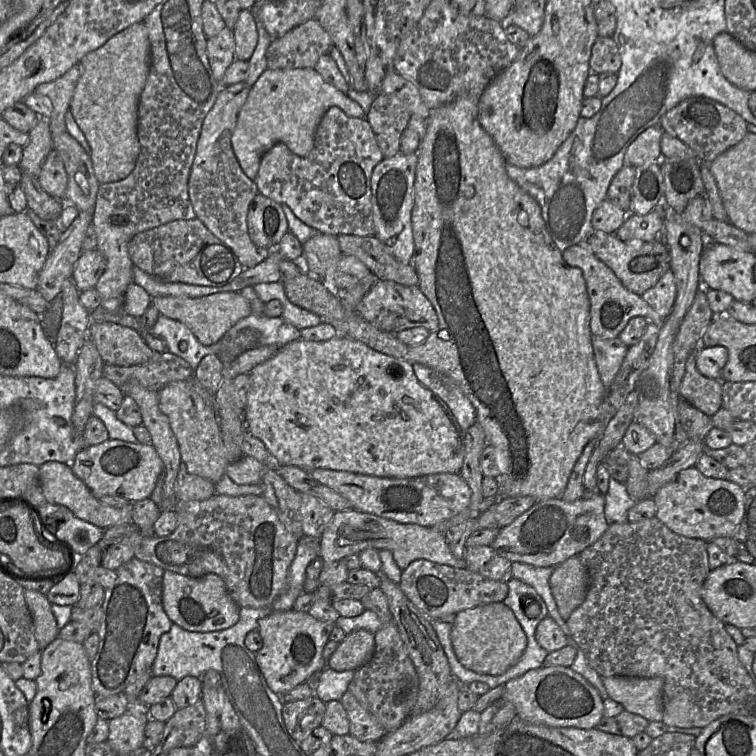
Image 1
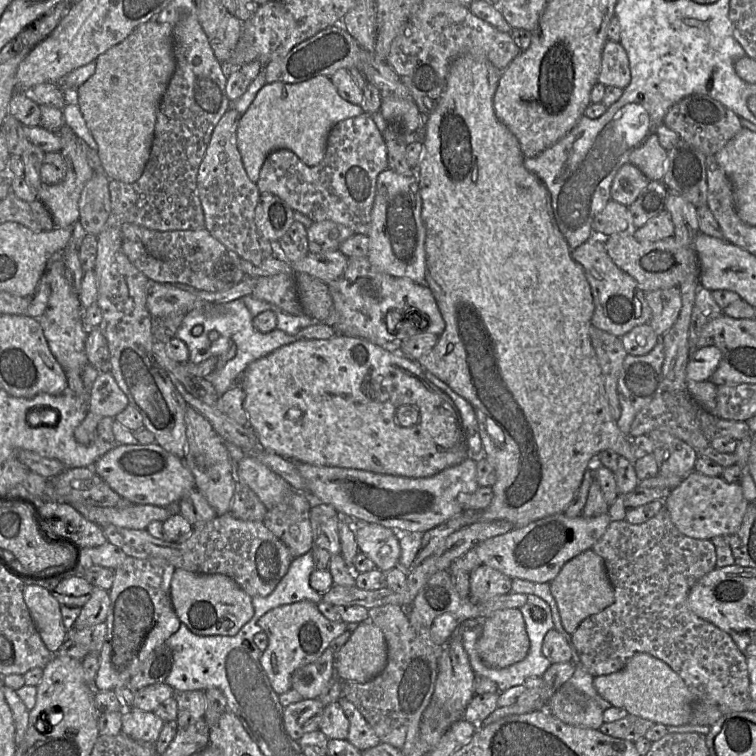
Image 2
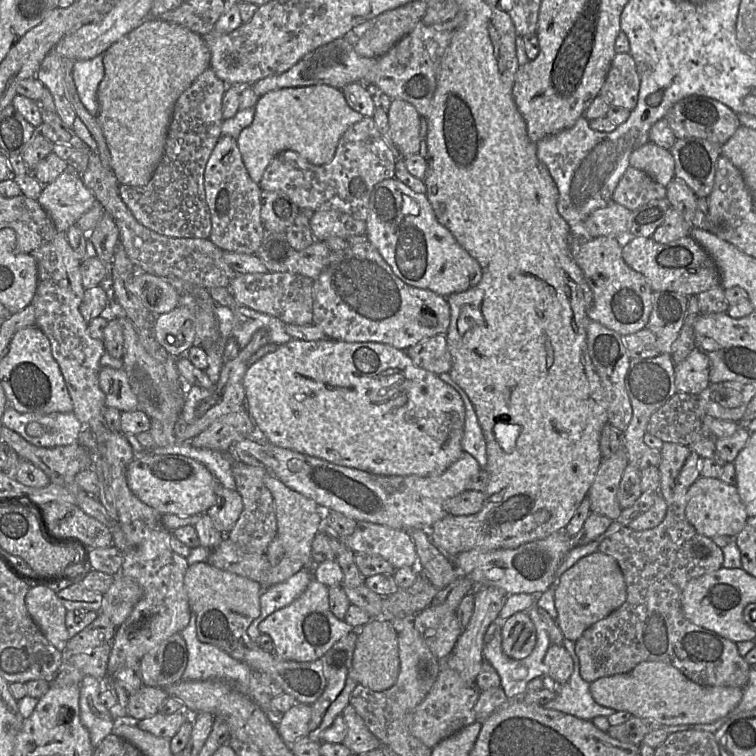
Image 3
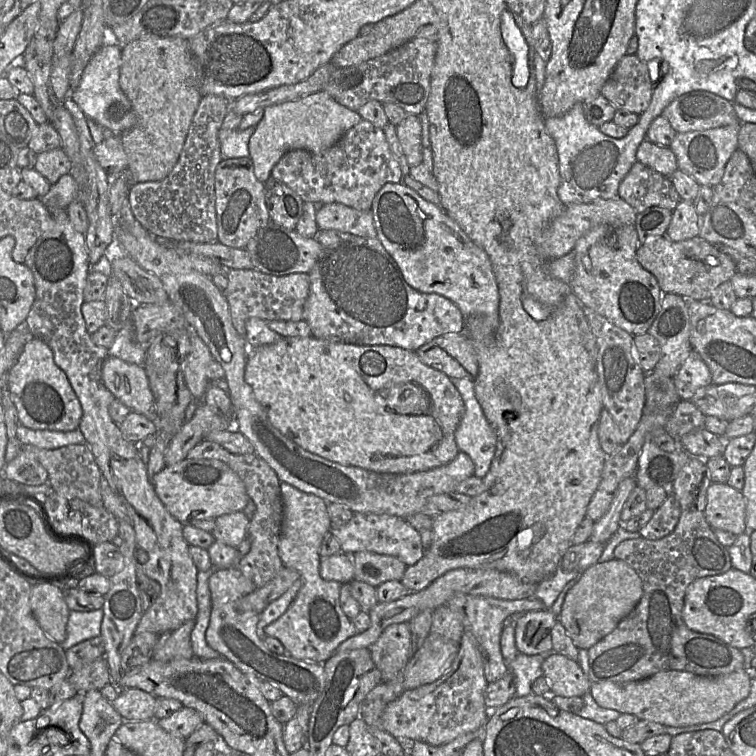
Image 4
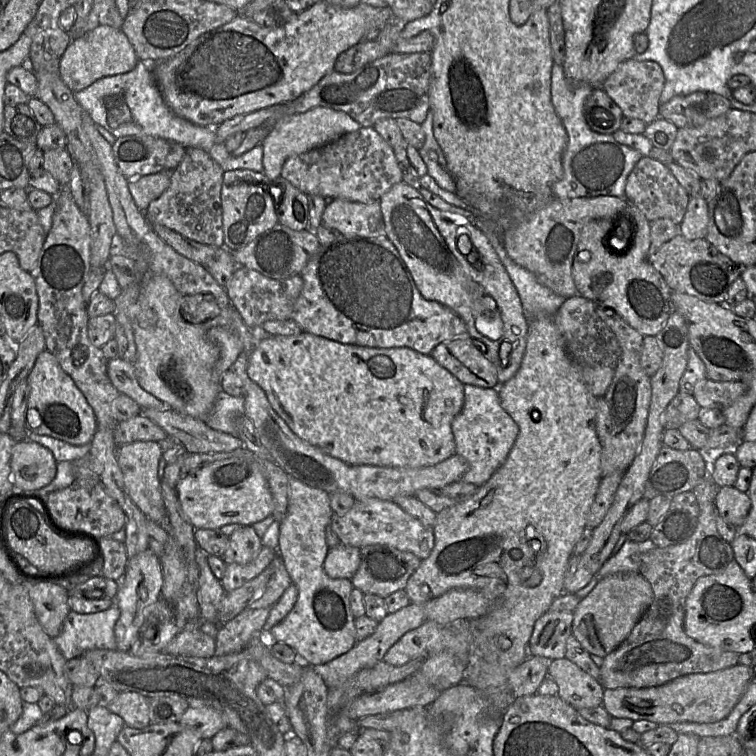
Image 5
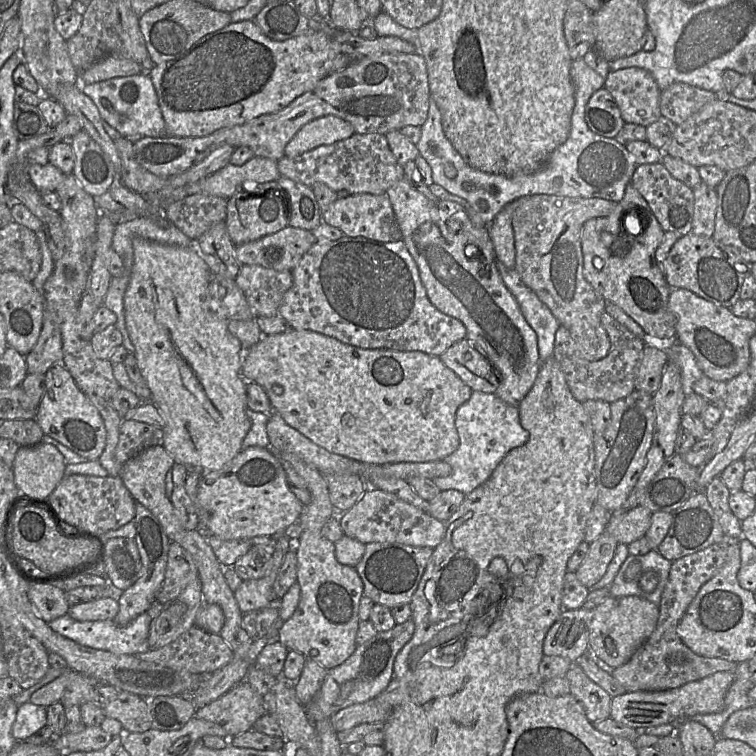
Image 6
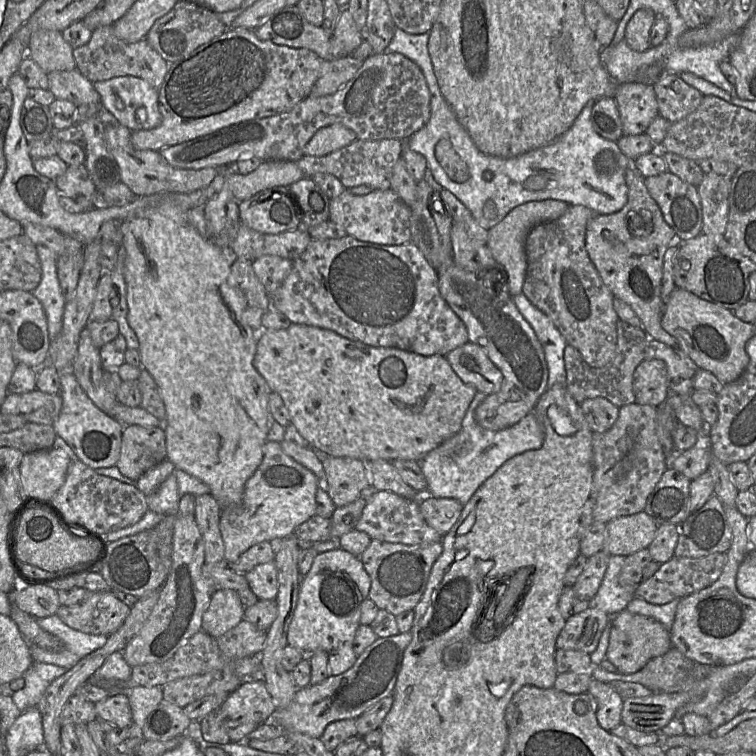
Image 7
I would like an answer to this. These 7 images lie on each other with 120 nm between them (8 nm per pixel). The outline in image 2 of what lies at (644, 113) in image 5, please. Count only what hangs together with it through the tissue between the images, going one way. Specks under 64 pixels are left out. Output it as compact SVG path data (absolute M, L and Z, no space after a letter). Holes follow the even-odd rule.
M608 40L605 44L598 81L605 87L614 86L621 89L630 84L629 58L620 43Z

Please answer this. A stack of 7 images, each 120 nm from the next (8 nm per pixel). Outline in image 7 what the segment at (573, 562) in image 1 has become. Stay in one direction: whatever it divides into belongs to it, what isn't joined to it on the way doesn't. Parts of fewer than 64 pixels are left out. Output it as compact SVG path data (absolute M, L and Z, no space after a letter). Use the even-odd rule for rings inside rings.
M627 609L611 616L609 645L606 659L622 674L632 674L641 670L651 659L662 656L671 647L669 631L657 620Z

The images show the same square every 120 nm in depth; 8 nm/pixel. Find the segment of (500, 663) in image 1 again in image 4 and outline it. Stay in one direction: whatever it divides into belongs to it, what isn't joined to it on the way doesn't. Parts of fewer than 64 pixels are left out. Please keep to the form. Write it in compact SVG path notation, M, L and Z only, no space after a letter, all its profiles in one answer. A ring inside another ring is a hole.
M550 610L530 611L517 617L514 636L517 650L525 655L554 652L551 629L558 621Z

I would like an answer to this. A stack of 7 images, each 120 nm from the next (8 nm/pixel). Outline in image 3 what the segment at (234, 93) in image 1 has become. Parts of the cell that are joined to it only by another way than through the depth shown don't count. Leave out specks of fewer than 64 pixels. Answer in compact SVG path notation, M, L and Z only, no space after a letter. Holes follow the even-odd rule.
M222 135L218 140L205 168L204 189L212 225L209 240L223 251L255 254L265 234L260 216L262 189L250 178L234 138Z

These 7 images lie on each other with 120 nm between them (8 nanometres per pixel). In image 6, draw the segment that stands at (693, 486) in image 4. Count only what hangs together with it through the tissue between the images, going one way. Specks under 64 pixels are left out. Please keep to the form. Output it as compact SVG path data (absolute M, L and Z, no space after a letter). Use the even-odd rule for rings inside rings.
M724 540L672 561L667 582L661 593L658 606L659 617L654 631L624 665L614 668L611 672L627 692L664 691L703 679L716 672L734 671L738 663L697 655L682 642L677 634L677 625L701 586L723 567L727 558L728 545L729 541Z

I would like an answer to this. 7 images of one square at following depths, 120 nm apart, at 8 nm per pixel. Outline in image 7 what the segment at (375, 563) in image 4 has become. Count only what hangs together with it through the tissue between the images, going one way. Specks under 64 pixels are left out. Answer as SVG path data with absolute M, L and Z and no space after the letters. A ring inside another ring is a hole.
M372 539L360 556L363 566L371 578L368 599L379 609L397 616L414 611L426 588L435 561L443 551L442 541L430 544L404 545Z

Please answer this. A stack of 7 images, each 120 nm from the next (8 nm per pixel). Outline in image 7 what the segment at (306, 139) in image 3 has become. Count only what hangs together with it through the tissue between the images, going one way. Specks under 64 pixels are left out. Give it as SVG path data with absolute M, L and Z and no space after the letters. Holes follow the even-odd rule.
M332 124L319 129L307 143L307 156L325 156L350 145L357 135L342 124Z

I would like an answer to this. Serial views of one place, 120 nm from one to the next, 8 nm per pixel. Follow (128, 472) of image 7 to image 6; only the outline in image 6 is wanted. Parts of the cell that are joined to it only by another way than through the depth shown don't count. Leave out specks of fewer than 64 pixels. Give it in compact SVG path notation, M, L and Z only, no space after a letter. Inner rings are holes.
M123 419L120 426L120 437L115 457L120 464L143 451L144 449L163 445L163 429L136 420Z

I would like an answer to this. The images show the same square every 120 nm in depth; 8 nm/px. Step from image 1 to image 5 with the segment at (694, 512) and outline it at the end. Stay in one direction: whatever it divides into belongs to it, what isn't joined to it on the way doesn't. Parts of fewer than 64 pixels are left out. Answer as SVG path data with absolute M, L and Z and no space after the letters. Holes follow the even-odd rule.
M723 486L717 489L714 507L715 516L718 514L727 523L740 528L750 511L751 500L746 492L734 486Z

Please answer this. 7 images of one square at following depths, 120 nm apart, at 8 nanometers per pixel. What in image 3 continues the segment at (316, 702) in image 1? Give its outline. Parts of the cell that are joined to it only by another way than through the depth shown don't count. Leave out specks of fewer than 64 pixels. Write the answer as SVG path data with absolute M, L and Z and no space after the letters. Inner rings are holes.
M296 703L290 710L279 716L278 732L288 745L308 736L311 715L311 705Z

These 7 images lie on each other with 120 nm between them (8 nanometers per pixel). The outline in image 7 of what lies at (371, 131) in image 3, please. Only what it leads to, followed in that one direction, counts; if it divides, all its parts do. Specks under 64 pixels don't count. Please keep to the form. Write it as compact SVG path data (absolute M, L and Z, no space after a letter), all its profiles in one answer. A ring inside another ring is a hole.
M398 139L360 140L325 156L303 156L296 163L305 177L311 178L316 173L327 173L335 176L346 189L365 185L372 190L386 190L395 164L401 158L403 142Z

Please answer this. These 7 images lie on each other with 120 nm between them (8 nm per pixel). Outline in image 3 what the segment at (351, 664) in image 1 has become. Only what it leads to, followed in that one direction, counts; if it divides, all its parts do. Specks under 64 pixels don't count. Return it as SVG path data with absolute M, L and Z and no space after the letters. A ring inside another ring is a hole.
M371 619L357 633L352 660L352 678L373 691L384 691L397 681L400 670L398 638L389 620Z

